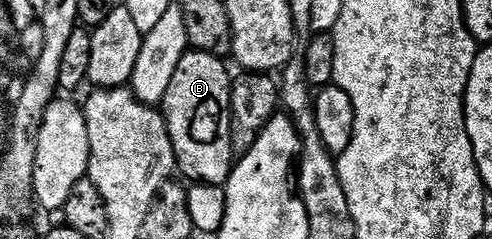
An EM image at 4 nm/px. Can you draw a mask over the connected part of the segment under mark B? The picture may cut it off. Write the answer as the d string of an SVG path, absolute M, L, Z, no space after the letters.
M191 49L180 60L160 105L172 140L177 169L180 174L182 170L183 179L191 178L189 181L194 184L225 187L236 161L230 139L232 74L226 71L222 62L225 61L217 54Z

